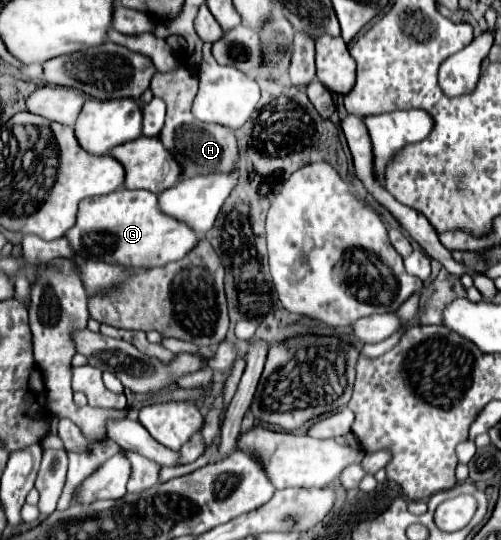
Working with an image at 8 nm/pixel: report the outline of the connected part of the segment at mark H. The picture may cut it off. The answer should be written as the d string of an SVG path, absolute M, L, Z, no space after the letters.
M187 65L171 73L157 73L151 81L153 95L167 103L167 119L159 139L167 149L173 149L171 153L175 155L175 159L179 159L179 165L185 171L183 179L191 179L195 175L207 175L211 171L231 173L239 161L237 139L227 127L201 123L191 115L191 103L197 95L197 85L199 79L189 71Z

